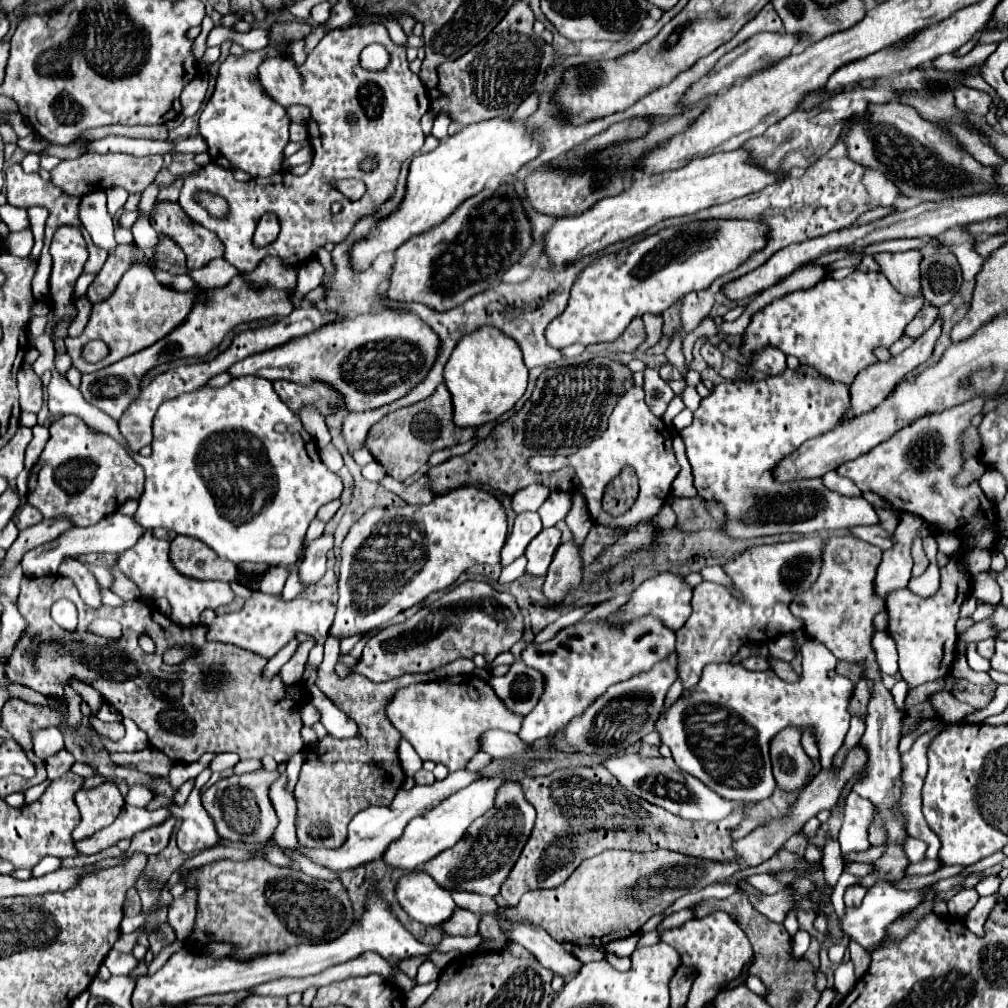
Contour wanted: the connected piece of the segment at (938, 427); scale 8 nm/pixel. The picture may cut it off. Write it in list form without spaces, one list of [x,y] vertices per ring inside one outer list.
[[[972,400],[940,412],[938,416],[924,416],[916,424],[896,432],[886,444],[878,444],[872,452],[844,462],[838,472],[854,480],[862,492],[876,492],[888,500],[896,510],[910,512],[924,518],[930,524],[936,524],[942,532],[954,534],[972,534],[978,538],[978,548],[990,550],[996,544],[996,514],[994,504],[984,496],[978,482],[968,488],[956,488],[952,478],[962,470],[960,458],[960,432],[970,426],[972,416],[976,416],[984,406],[984,400]]]

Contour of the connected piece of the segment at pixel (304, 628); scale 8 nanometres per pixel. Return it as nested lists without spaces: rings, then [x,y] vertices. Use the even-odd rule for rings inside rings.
[[[254,590],[252,596],[246,600],[246,604],[238,612],[216,616],[214,622],[206,624],[206,630],[208,630],[206,640],[228,642],[244,650],[256,652],[264,658],[272,658],[296,634],[308,634],[316,638],[317,644],[310,651],[307,663],[318,668],[323,661],[326,634],[332,626],[334,612],[336,612],[336,606],[328,600],[310,602],[306,598],[296,598],[296,600],[284,602],[282,596],[270,596],[270,594],[262,594],[260,590]]]

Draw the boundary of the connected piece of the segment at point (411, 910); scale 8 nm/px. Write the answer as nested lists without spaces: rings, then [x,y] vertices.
[[[426,872],[404,876],[398,882],[396,898],[414,920],[426,926],[442,926],[456,908],[450,892],[440,888]]]

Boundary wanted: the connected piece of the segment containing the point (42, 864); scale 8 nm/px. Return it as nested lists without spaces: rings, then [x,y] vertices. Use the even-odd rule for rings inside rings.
[[[44,856],[44,858],[36,864],[36,868],[32,870],[32,876],[34,876],[34,878],[40,878],[42,874],[50,874],[52,870],[58,870],[58,868],[60,868],[60,860],[58,860],[58,858]]]

